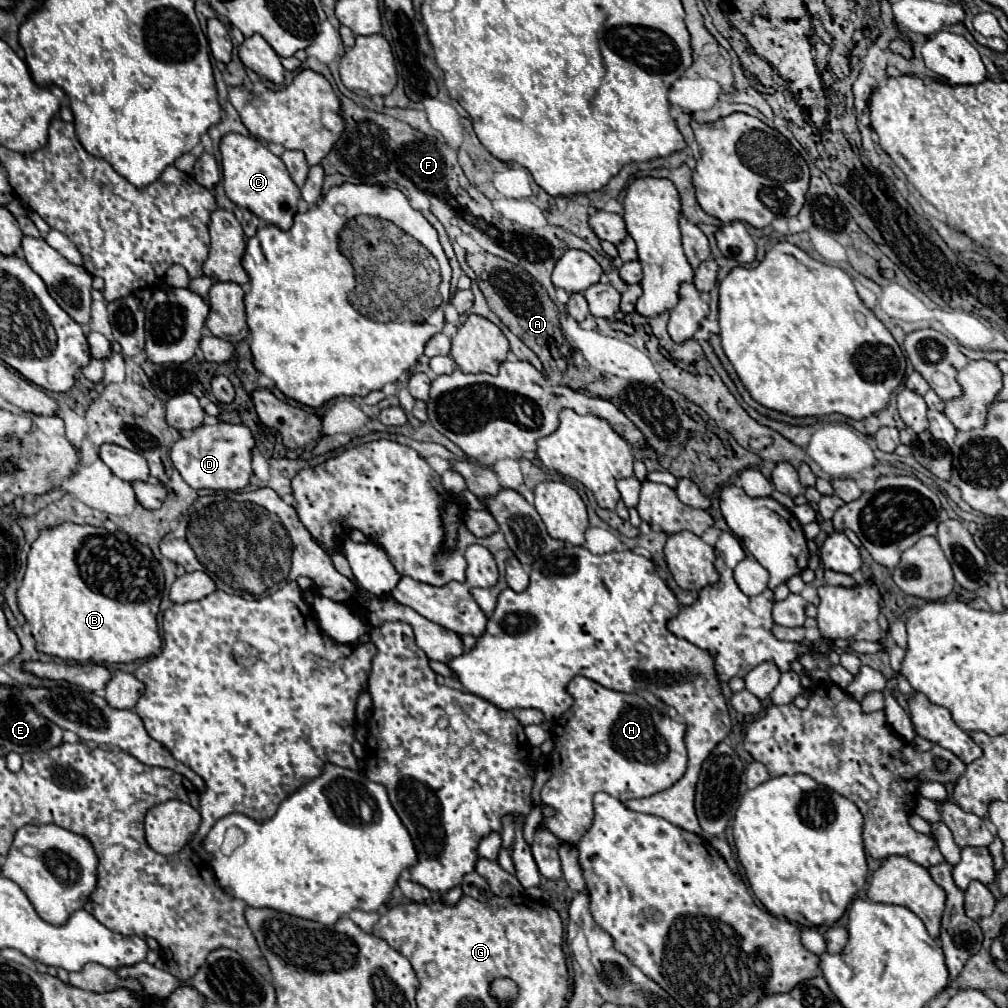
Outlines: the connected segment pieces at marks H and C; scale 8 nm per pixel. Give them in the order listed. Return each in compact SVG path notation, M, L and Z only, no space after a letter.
M574 677L568 683L568 693L574 697L574 705L552 727L554 737L554 751L550 755L552 777L542 787L542 801L556 809L556 815L544 821L546 829L550 829L564 843L578 843L590 827L580 825L580 821L592 821L594 815L592 807L594 793L604 791L620 799L622 803L628 799L656 795L656 791L672 787L672 783L676 783L676 779L684 775L688 765L688 751L684 741L686 737L684 723L674 721L668 715L662 715L656 707L650 707L636 693L618 693L586 677Z
M228 133L222 137L220 155L224 171L224 189L228 199L234 201L238 207L250 209L260 219L278 225L280 229L290 229L292 217L298 209L300 189L290 179L282 159L276 157L260 139L244 137L240 133Z

